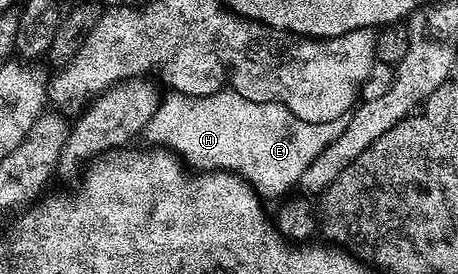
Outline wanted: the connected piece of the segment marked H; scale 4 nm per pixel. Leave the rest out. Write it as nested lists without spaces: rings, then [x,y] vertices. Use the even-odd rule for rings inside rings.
[[[168,93],[149,122],[145,138],[152,147],[166,148],[188,167],[235,166],[259,186],[259,110],[239,102],[235,94],[219,94],[219,98],[195,102],[184,94]]]

